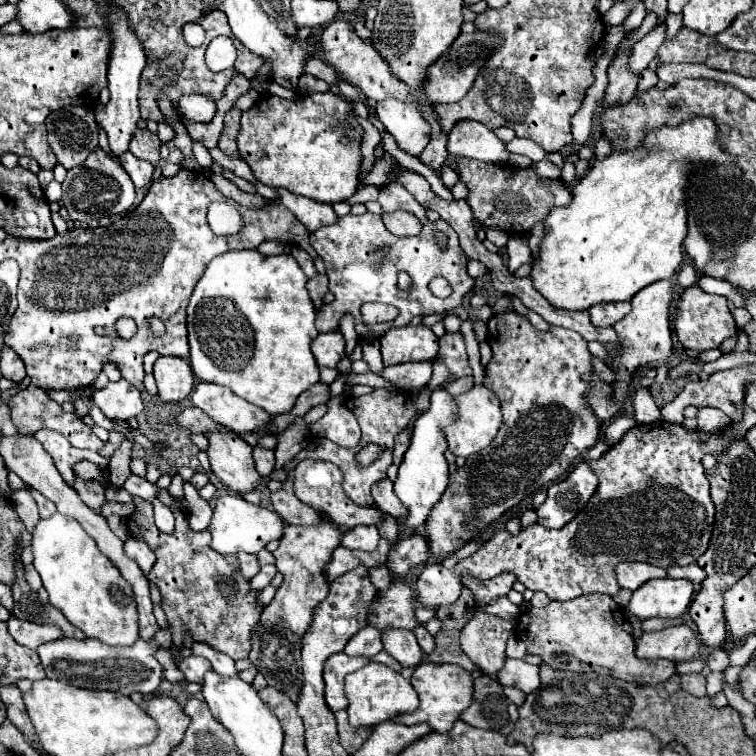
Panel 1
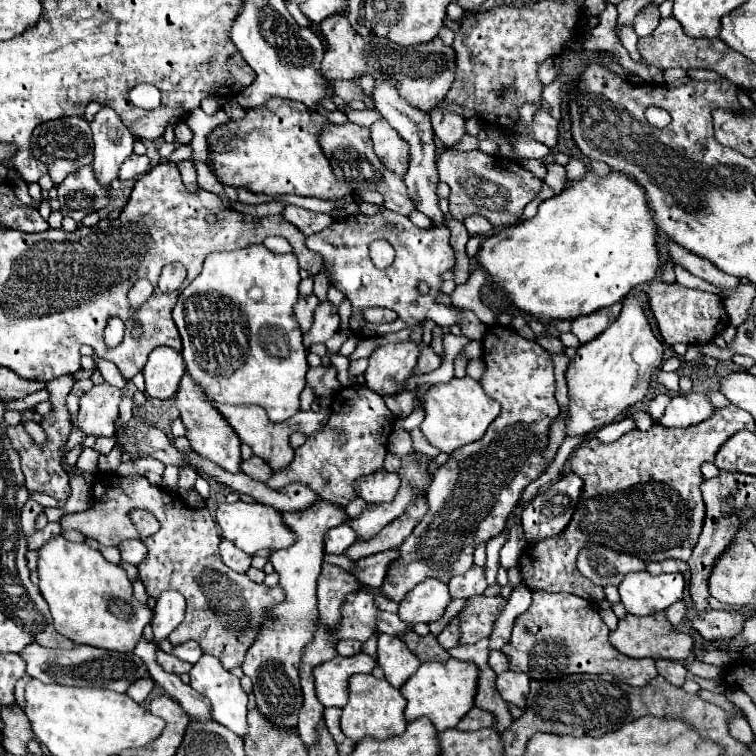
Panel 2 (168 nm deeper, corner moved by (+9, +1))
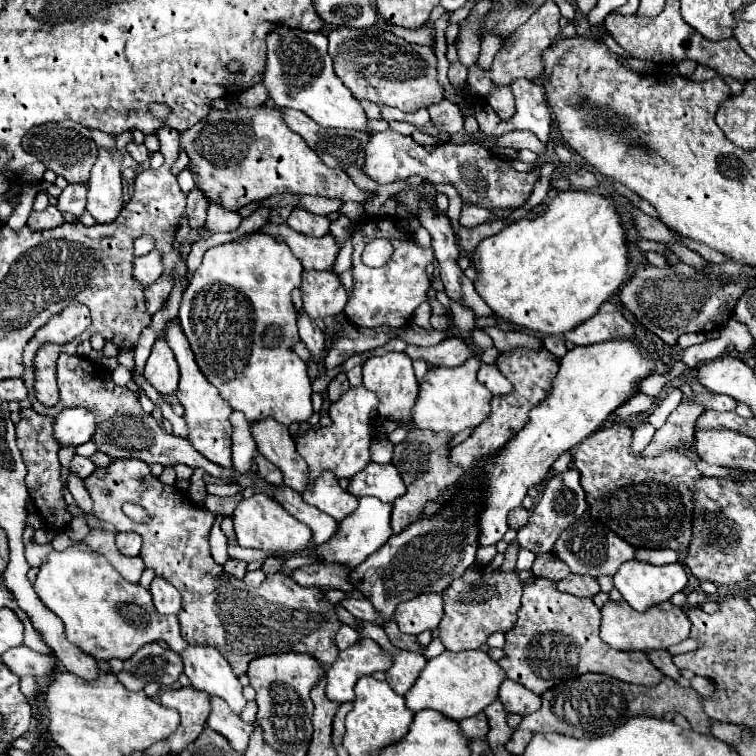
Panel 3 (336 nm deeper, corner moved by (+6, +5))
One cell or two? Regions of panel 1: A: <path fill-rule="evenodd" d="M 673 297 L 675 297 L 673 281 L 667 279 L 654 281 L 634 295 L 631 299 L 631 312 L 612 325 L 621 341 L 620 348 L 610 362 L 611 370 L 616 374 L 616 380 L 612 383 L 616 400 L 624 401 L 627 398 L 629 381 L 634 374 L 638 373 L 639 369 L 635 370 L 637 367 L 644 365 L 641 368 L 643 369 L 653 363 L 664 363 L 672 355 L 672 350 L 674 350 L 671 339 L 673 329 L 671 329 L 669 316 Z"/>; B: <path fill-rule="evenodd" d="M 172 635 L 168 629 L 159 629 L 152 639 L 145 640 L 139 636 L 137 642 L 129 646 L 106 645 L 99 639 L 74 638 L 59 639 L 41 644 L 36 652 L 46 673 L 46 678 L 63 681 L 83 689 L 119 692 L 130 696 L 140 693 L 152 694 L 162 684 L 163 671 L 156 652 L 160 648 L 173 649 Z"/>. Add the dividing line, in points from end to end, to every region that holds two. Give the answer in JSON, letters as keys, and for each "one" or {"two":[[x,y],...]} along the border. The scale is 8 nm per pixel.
{"A":"one","B":"one"}

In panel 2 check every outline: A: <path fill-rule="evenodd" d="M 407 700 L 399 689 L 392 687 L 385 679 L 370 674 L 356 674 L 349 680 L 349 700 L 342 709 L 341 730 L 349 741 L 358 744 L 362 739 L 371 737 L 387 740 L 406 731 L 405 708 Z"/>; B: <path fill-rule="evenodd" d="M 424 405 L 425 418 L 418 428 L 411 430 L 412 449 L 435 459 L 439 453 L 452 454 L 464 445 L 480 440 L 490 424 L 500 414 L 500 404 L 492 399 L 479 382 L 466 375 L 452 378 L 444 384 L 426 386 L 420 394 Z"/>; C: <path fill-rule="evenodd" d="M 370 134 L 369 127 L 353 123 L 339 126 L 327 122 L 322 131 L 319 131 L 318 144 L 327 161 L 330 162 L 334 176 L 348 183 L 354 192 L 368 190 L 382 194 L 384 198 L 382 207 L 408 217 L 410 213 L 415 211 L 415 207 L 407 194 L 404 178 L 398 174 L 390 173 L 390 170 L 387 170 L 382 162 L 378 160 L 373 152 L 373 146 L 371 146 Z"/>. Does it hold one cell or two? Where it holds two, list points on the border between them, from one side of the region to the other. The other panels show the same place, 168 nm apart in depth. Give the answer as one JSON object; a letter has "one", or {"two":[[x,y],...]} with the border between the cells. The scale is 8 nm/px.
{"A":"one","B":{"two":[[419,427],[421,433],[440,452]]},"C":"one"}

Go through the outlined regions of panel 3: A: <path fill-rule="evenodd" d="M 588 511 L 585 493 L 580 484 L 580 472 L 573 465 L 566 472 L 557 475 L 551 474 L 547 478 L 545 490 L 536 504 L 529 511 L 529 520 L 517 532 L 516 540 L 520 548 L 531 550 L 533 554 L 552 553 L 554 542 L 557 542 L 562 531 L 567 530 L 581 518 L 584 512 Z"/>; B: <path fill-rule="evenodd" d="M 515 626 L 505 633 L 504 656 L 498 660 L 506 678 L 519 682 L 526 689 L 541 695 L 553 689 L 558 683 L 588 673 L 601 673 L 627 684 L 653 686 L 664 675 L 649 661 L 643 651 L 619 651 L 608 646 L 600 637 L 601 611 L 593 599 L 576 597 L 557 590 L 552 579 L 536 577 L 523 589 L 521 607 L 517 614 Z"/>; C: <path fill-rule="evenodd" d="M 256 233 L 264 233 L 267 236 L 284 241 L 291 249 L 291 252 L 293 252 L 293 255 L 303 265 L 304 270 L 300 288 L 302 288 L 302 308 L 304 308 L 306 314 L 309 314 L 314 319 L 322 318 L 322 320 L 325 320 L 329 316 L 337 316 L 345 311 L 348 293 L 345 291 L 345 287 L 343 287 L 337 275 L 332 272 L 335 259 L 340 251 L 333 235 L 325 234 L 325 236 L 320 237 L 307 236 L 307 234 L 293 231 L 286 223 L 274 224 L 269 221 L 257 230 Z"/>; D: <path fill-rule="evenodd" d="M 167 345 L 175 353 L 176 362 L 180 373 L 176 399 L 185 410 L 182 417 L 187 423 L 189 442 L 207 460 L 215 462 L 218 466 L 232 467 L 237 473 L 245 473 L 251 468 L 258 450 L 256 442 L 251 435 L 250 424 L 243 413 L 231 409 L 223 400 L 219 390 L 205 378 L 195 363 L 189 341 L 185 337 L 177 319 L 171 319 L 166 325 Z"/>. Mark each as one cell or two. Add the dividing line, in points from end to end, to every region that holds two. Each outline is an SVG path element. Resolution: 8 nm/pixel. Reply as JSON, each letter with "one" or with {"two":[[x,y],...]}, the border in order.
{"A":"one","B":"one","C":{"two":[[304,269],[318,269],[331,270]]},"D":{"two":[[233,410],[229,417],[232,425],[232,466]]}}

